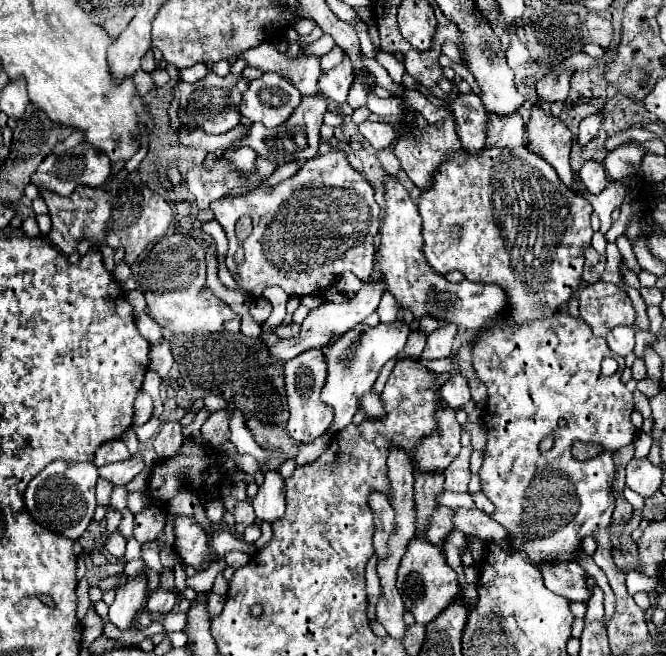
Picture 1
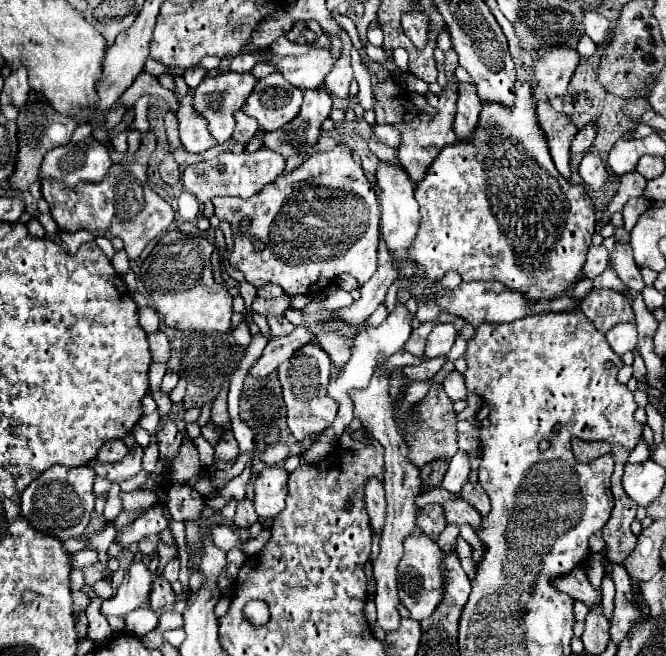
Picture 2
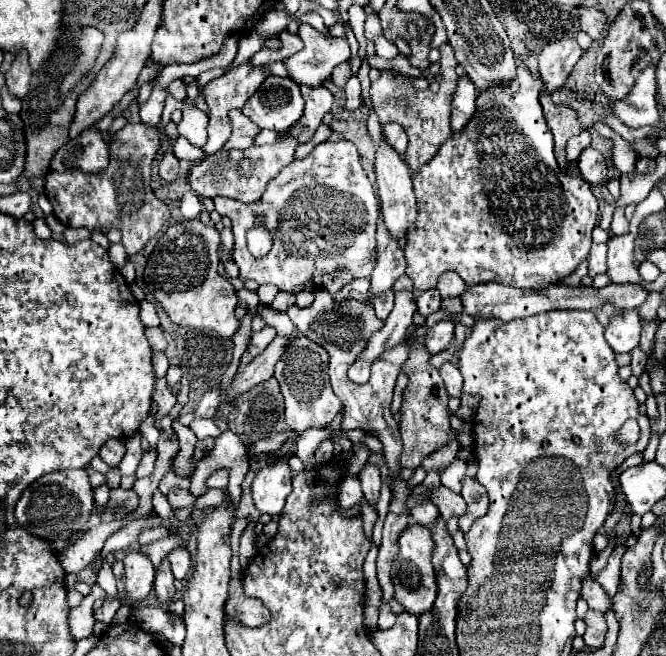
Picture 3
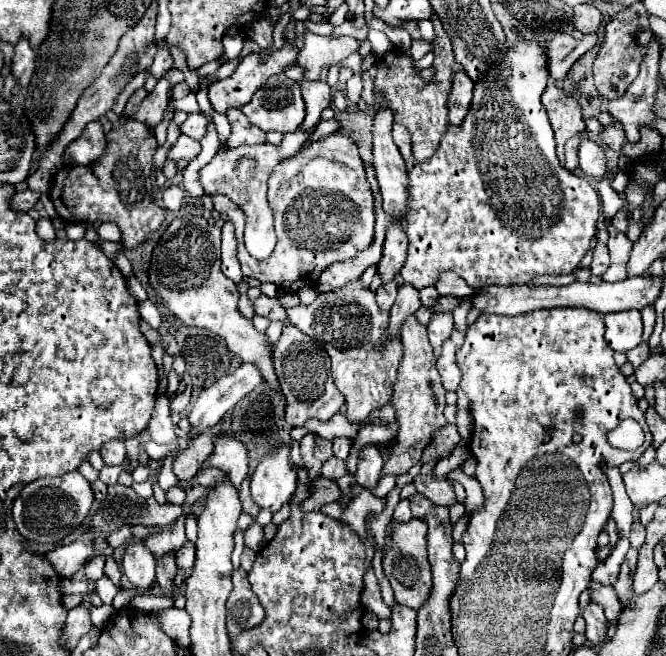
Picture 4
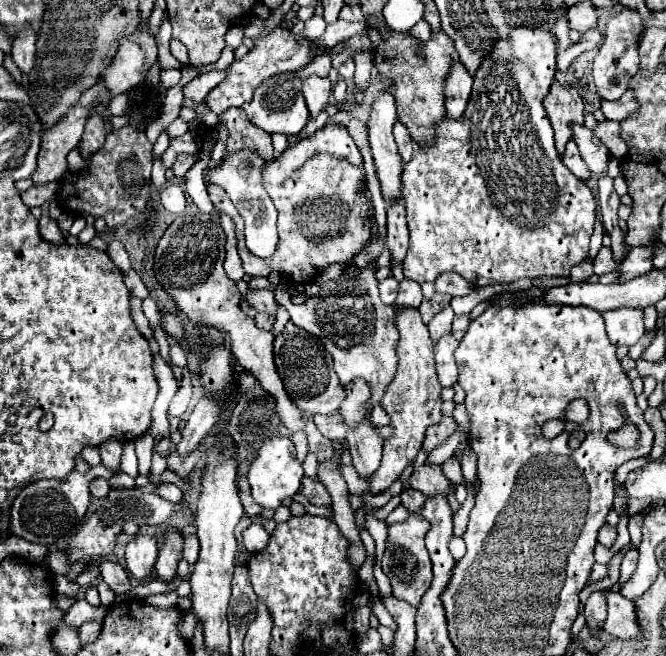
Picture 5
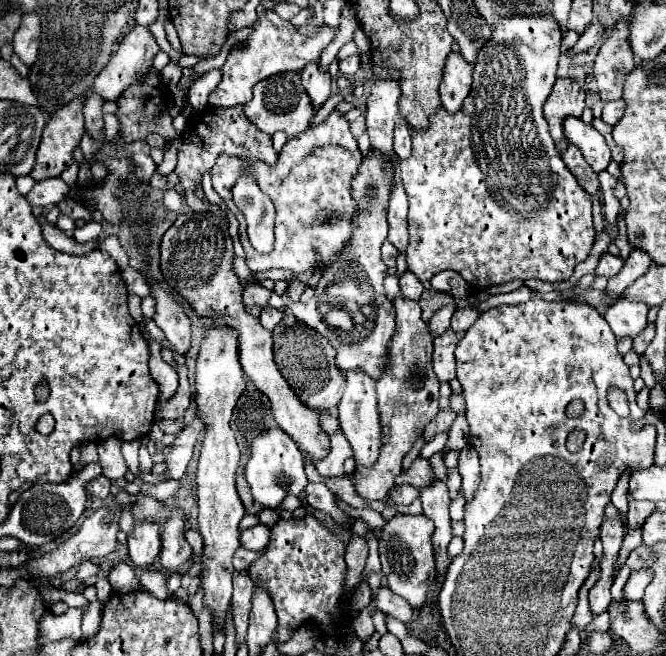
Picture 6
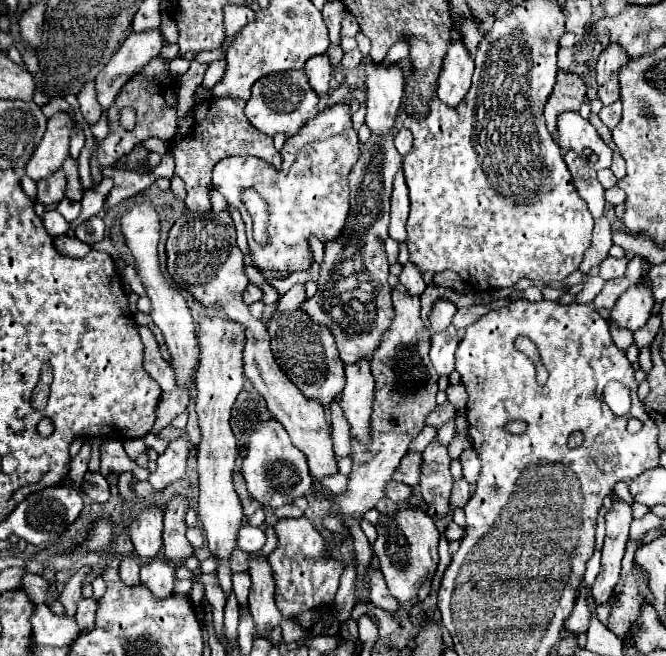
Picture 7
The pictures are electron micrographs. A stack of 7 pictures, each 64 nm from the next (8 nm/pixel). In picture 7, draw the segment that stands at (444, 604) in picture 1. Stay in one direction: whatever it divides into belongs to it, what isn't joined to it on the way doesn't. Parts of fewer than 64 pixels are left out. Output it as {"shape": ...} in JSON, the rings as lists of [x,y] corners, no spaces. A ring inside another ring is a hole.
{"shape":[[[398,510],[390,518],[382,514],[376,530],[378,540],[374,544],[374,552],[380,560],[380,572],[386,578],[390,594],[402,604],[418,600],[418,588],[430,578],[430,574],[438,566],[440,532],[432,516],[422,510]]]}

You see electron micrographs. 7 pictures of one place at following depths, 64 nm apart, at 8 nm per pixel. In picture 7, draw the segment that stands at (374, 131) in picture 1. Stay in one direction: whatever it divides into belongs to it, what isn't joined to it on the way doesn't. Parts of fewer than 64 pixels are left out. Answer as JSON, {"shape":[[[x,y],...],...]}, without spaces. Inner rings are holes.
{"shape":[[[400,128],[394,138],[394,146],[402,156],[406,156],[412,150],[412,132],[408,128]]]}

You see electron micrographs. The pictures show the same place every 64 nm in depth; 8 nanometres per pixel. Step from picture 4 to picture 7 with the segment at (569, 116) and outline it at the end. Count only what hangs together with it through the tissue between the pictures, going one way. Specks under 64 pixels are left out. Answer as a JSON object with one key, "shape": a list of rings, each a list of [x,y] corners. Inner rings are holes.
{"shape":[[[558,72],[558,80],[556,80],[556,86],[544,106],[544,118],[546,118],[546,126],[548,126],[548,132],[552,134],[552,138],[556,140],[558,138],[558,116],[562,112],[578,112],[582,102],[584,102],[584,96],[586,96],[586,86],[584,82],[576,76],[576,74],[566,74],[566,72]]]}

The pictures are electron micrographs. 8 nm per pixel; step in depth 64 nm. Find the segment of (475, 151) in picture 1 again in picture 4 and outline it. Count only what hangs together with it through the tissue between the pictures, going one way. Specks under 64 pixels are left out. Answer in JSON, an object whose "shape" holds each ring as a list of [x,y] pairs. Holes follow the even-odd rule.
{"shape":[[[464,70],[454,72],[452,80],[452,92],[448,98],[448,110],[450,110],[450,124],[460,126],[470,110],[472,104],[472,92],[474,92],[474,82],[464,74]]]}

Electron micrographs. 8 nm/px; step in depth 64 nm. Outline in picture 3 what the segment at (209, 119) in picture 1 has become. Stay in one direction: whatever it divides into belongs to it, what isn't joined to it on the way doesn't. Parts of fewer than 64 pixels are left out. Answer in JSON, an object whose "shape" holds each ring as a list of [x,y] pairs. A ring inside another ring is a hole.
{"shape":[[[244,62],[242,66],[234,68],[234,70],[228,70],[226,74],[222,74],[220,78],[208,82],[204,86],[204,98],[206,98],[206,104],[208,104],[208,118],[210,118],[210,124],[208,124],[208,142],[204,146],[204,152],[208,156],[212,156],[216,150],[220,150],[228,138],[230,138],[230,132],[232,132],[232,124],[230,124],[230,110],[234,108],[242,108],[246,104],[246,100],[258,90],[258,86],[264,82],[264,70],[260,66],[250,66],[248,62]]]}

